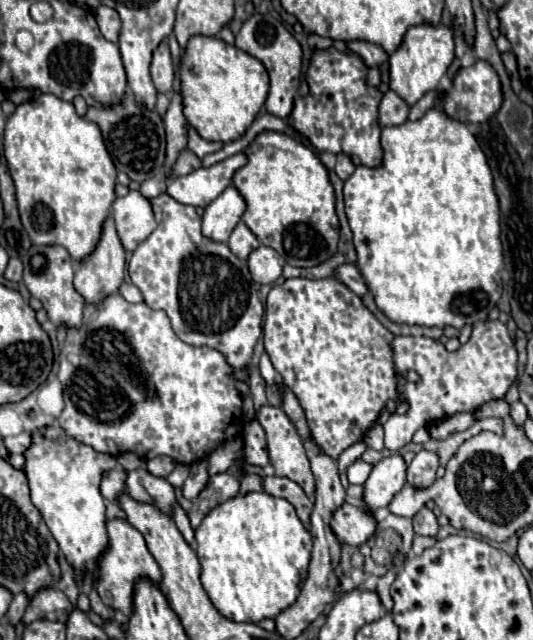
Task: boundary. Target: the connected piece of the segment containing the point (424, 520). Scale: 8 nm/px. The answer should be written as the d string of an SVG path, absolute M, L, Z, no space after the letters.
M422 508L412 518L412 524L414 524L414 532L418 536L436 536L438 534L438 520L436 520L434 512L428 508Z

